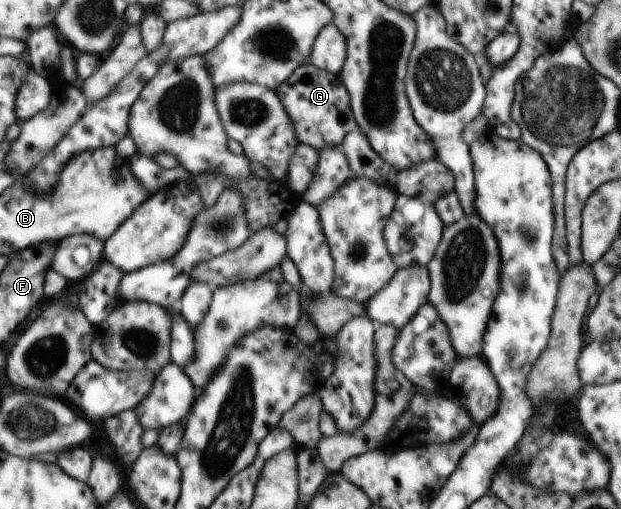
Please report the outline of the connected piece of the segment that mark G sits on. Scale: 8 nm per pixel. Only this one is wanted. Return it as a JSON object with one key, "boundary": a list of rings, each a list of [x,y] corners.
{"boundary":[[[305,63],[300,65],[275,93],[294,123],[298,142],[310,145],[318,152],[324,147],[340,147],[344,135],[359,129],[350,106],[350,95],[338,74]]]}

